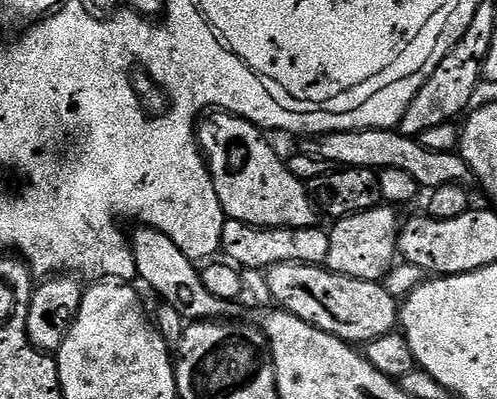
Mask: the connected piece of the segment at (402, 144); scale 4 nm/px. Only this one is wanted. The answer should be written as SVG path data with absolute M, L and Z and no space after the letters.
M356 129L338 133L318 133L306 136L302 141L305 142L299 145L300 152L330 161L335 167L365 168L374 171L395 167L398 171L407 171L425 191L459 185L468 182L471 177L469 164L461 158L460 152L431 151L423 147L420 140L407 137L397 129Z

